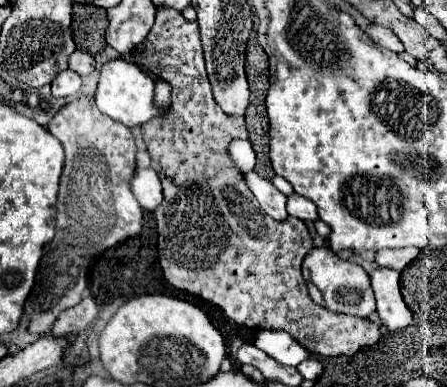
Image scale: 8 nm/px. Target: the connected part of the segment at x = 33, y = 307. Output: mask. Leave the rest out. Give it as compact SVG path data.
M87 95L69 101L47 129L65 149L65 167L57 199L57 235L45 247L37 283L25 303L31 333L49 333L59 313L83 299L87 267L95 255L139 235L143 227L143 209L129 187L137 153L131 129L99 113Z

